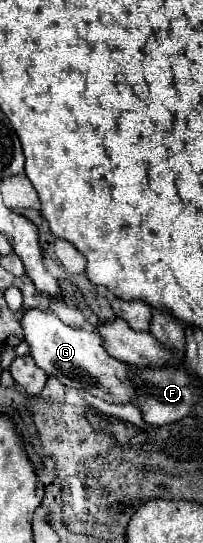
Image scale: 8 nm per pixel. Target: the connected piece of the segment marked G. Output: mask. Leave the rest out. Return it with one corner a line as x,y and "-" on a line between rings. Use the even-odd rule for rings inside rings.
39,308
23,312
21,328
35,364
43,368
49,376
55,376
61,384
73,388
85,388
93,396
113,404
125,404
135,400
135,388
129,380
129,366
125,362
111,358
105,352
103,340
97,332
75,330
63,324
53,310
39,310
-
85,376
89,380
85,380

